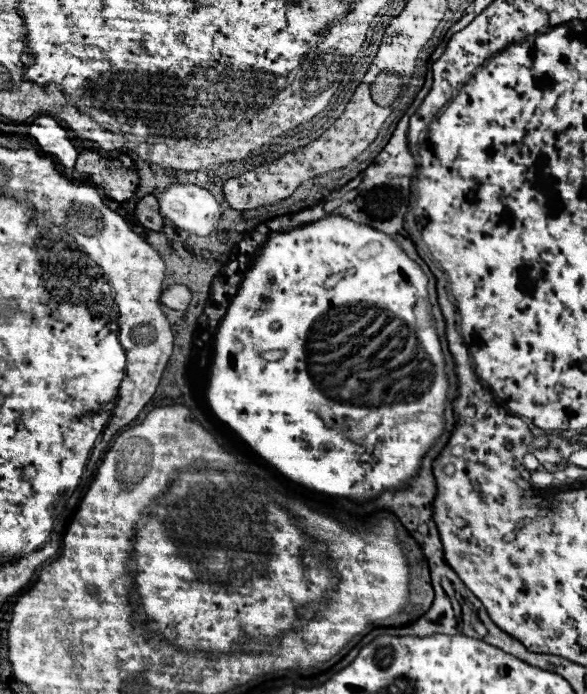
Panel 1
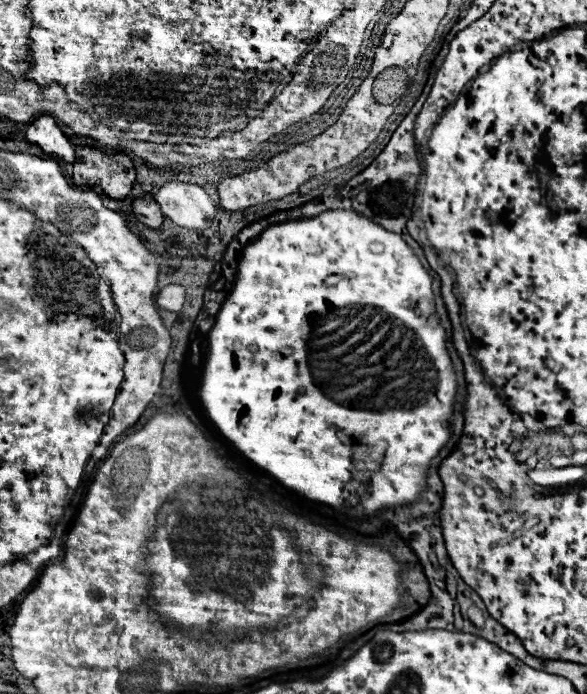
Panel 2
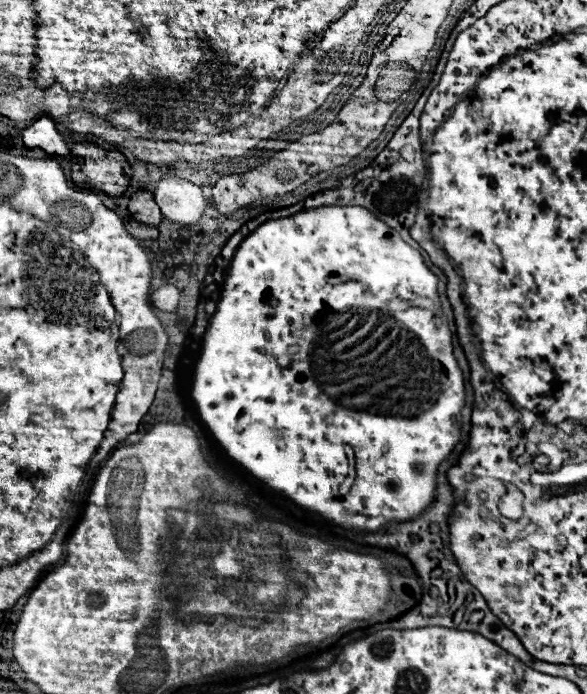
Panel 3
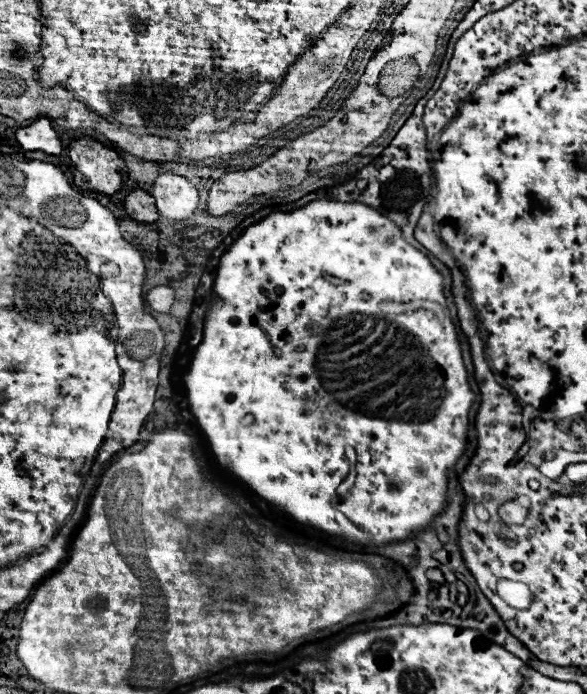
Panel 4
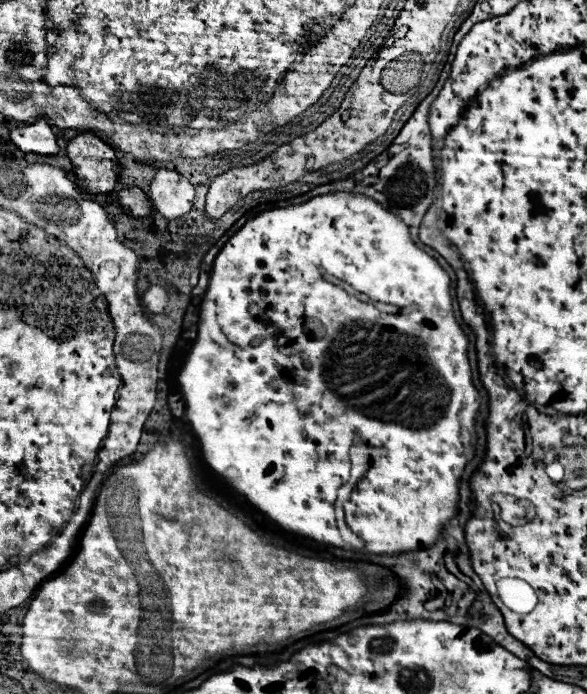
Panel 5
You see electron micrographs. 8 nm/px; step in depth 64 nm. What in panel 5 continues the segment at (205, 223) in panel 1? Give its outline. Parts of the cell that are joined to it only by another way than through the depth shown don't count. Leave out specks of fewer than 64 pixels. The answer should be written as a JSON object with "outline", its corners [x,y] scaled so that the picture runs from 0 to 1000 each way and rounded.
{"outline":[[[269,245],[252,282],[266,303],[286,317],[310,314],[330,297],[330,268],[296,245]]]}

